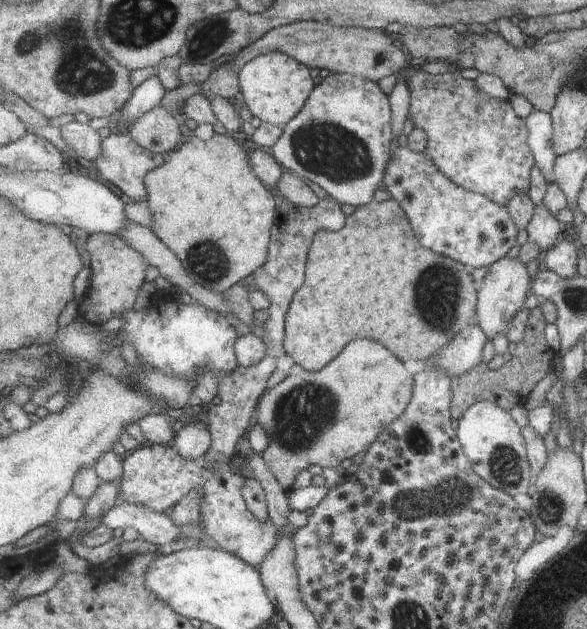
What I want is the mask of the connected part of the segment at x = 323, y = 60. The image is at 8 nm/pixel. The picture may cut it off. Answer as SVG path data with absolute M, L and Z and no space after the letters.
M313 21L296 22L272 30L259 42L248 46L237 57L223 64L231 64L238 72L251 59L282 52L309 68L326 69L332 74L352 74L377 83L383 77L389 77L391 69L406 69L403 47L395 47L395 41L386 34L385 31L370 28L336 27Z

